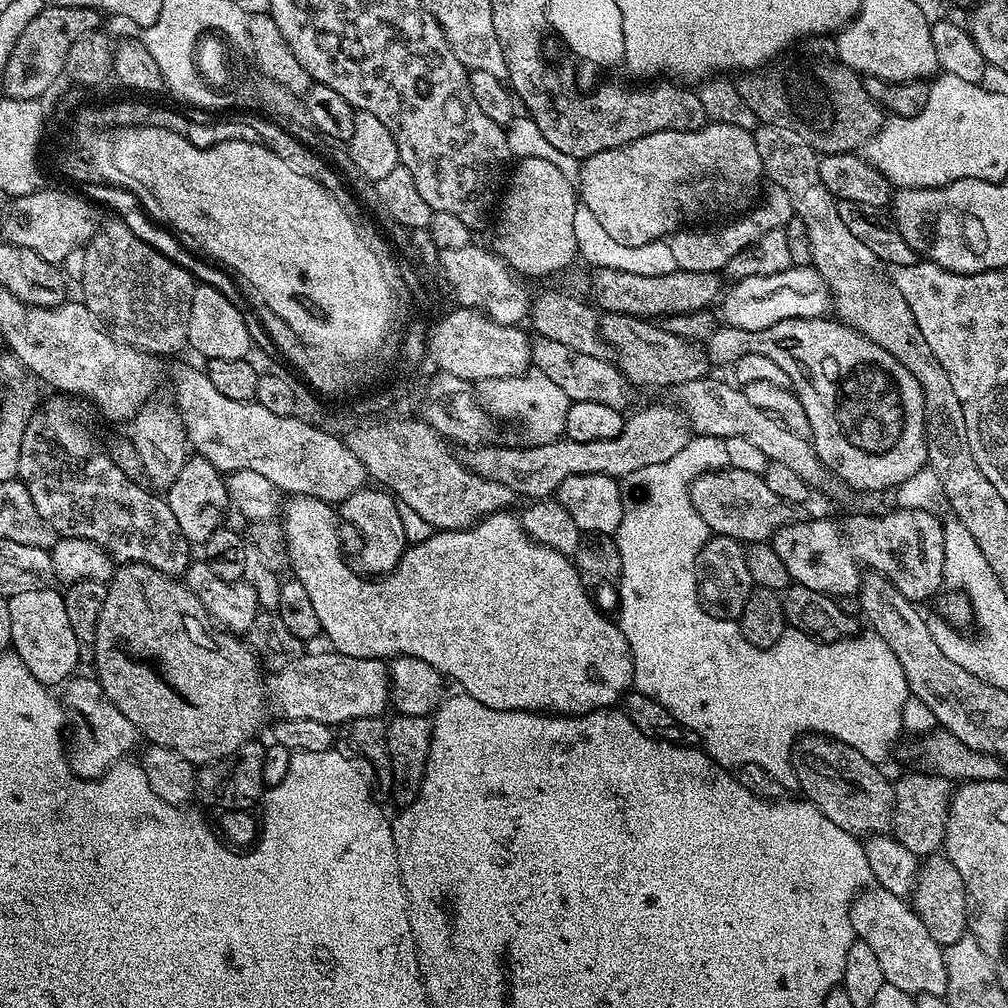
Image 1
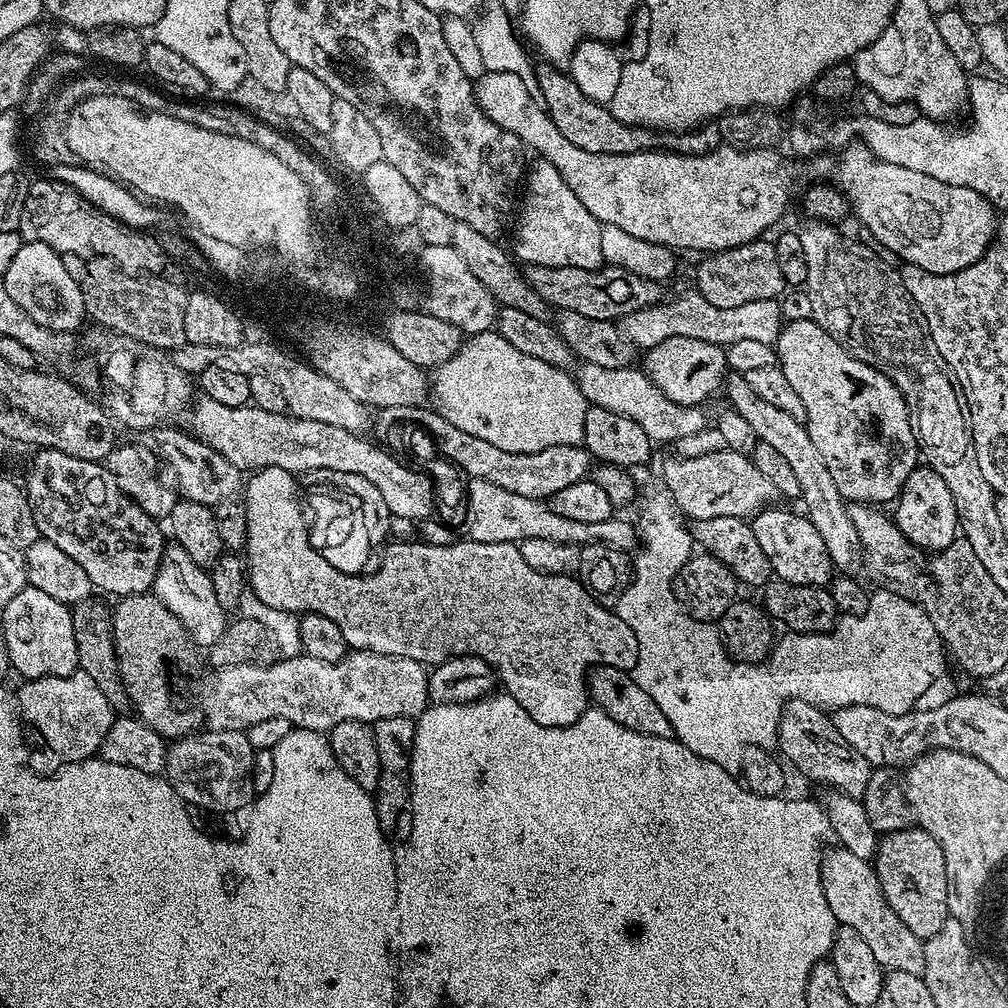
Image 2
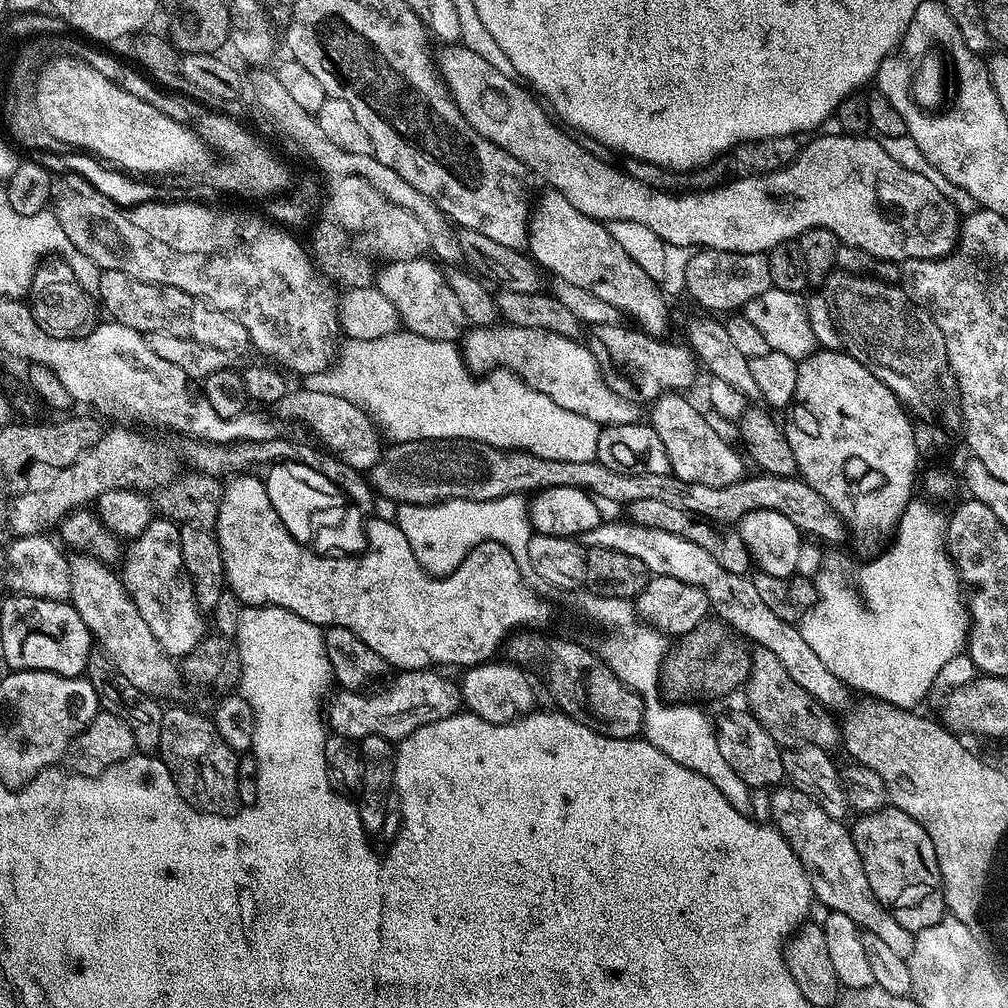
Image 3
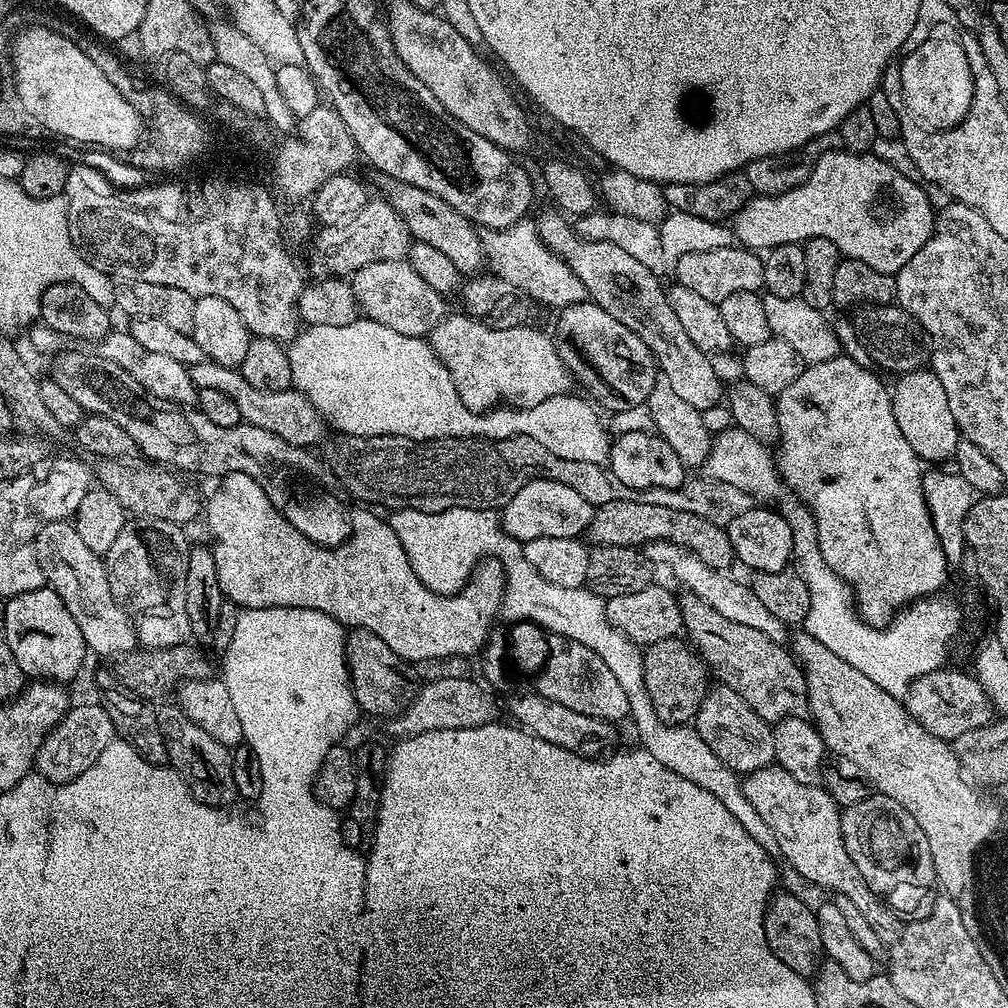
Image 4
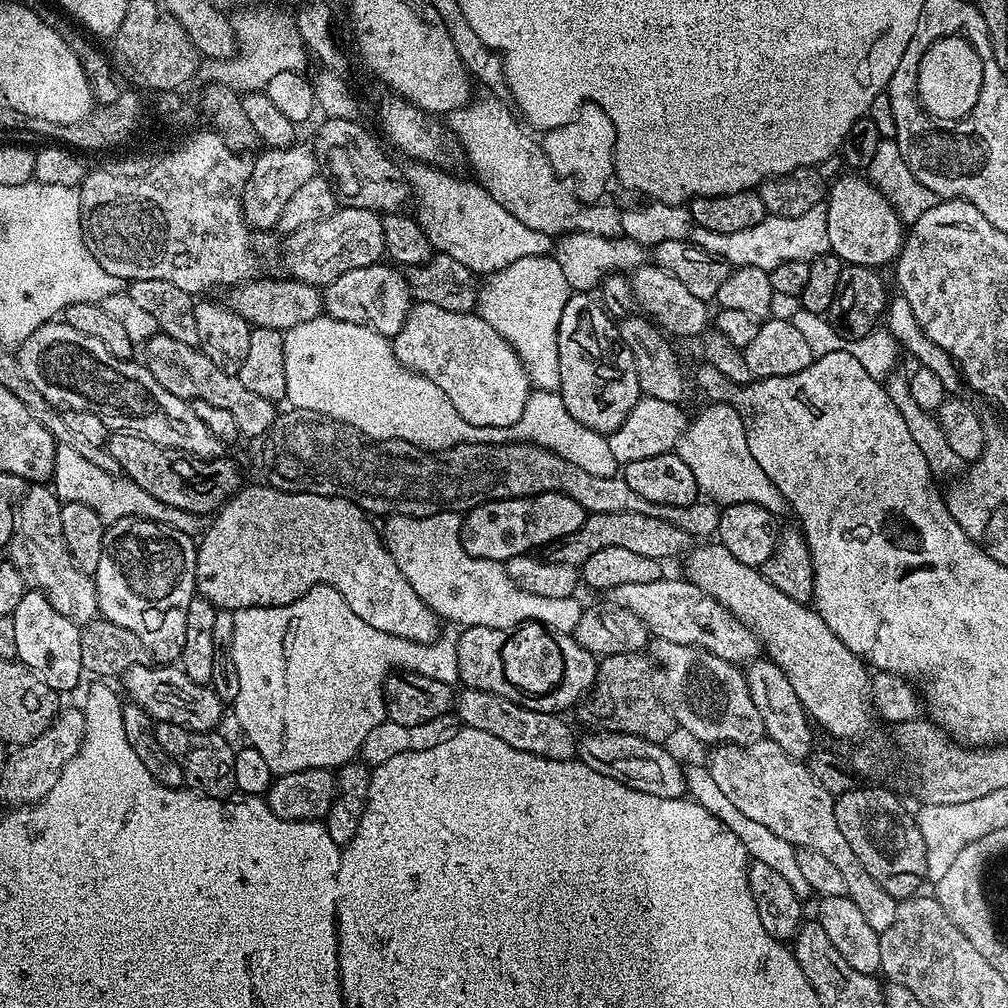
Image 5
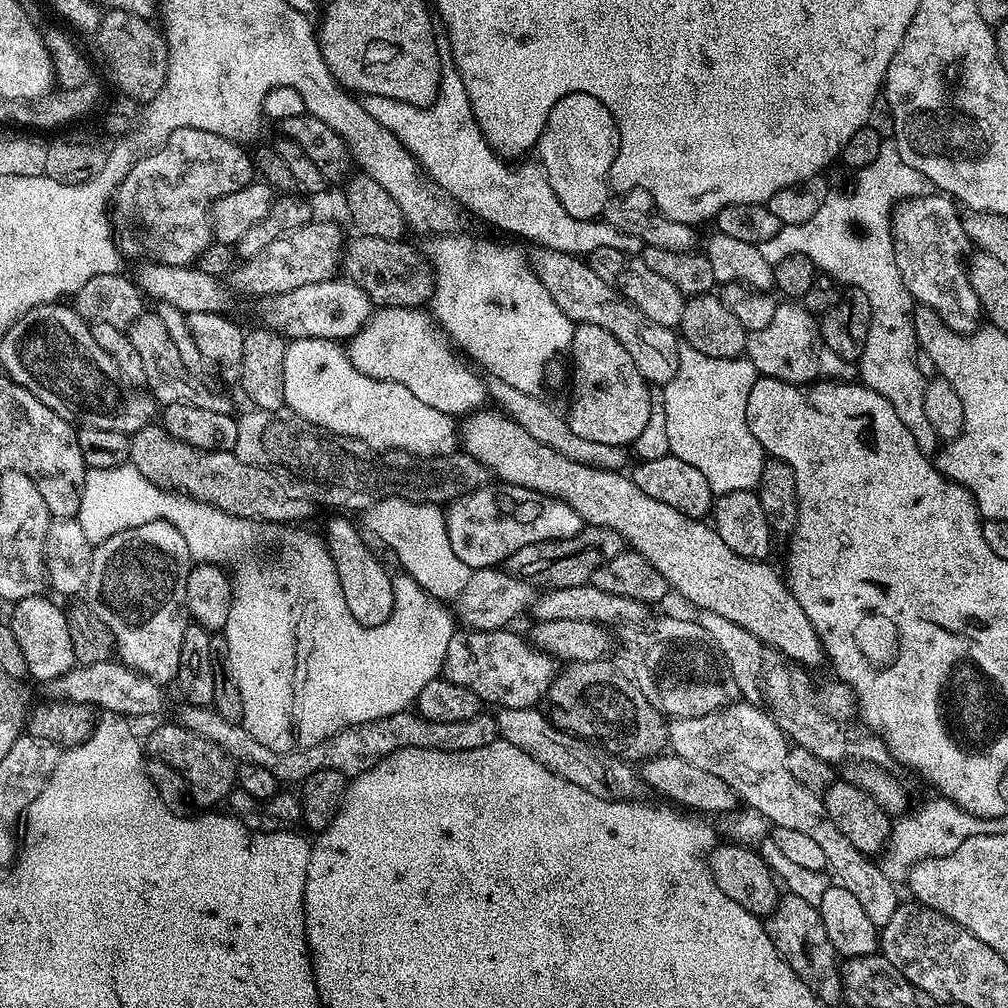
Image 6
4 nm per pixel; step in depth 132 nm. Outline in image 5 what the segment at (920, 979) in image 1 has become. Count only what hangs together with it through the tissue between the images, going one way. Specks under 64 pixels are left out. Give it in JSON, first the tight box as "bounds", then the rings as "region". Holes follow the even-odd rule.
{"bounds":[706,738,898,933],"region":[[[767,738],[753,744],[722,744],[713,747],[711,752],[712,757],[706,760],[708,773],[737,810],[742,810],[746,818],[766,826],[766,830],[774,830],[774,834],[778,834],[778,838],[782,838],[787,844],[796,848],[813,848],[818,850],[818,854],[830,858],[830,862],[834,862],[834,866],[842,870],[847,895],[858,906],[858,910],[862,910],[866,922],[870,922],[870,926],[874,926],[878,933],[890,930],[898,902],[890,894],[886,894],[886,890],[882,890],[882,886],[878,886],[878,882],[874,882],[870,874],[866,874],[862,862],[858,862],[858,854],[854,854],[854,850],[850,850],[849,844],[846,843],[846,838],[842,838],[842,830],[838,830],[838,822],[834,818],[836,801],[828,793],[826,786],[818,786],[814,774],[810,774],[807,763],[791,760],[786,750],[782,750],[782,746]]]}

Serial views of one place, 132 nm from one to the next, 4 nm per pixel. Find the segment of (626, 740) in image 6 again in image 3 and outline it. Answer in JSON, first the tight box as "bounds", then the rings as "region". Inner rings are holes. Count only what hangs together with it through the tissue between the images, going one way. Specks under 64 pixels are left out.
{"bounds":[660,614,752,698],"region":[[[710,614],[698,622],[694,630],[675,641],[674,651],[664,660],[664,667],[660,669],[660,687],[672,698],[728,696],[735,688],[743,689],[747,685],[752,669],[752,653],[749,641],[726,621]]]}

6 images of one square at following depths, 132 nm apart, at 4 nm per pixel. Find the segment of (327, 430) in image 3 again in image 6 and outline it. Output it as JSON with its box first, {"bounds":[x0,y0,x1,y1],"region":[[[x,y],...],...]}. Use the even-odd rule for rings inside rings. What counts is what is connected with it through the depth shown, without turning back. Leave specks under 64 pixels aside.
{"bounds":[130,310,233,414],"region":[[[148,310],[143,316],[139,316],[131,326],[130,335],[134,350],[138,350],[138,355],[142,358],[147,391],[151,392],[161,405],[189,404],[202,410],[215,410],[218,414],[229,414],[233,411],[231,402],[222,393],[215,392],[207,383],[198,382],[189,376],[169,331],[155,311]]]}

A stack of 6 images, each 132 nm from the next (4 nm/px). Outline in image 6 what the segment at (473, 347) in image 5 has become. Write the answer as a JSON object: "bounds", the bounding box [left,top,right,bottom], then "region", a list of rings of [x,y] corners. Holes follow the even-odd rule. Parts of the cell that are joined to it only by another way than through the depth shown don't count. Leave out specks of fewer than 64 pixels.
{"bounds":[346,307,489,417],"region":[[[377,307],[368,325],[347,341],[346,351],[350,362],[354,362],[362,374],[398,382],[398,386],[406,386],[414,398],[426,402],[426,406],[434,406],[434,410],[442,410],[447,416],[467,417],[481,411],[485,407],[484,400],[489,399],[485,381],[480,381],[481,373],[457,351],[448,333],[438,326],[433,313],[423,307]]]}

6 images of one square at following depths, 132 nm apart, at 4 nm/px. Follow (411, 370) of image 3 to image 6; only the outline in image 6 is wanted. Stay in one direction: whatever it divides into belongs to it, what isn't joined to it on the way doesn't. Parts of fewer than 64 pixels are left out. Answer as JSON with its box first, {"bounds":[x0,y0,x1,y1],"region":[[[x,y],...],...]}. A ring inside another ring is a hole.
{"bounds":[282,234,574,456],"region":[[[460,234],[437,237],[431,242],[430,259],[432,273],[436,275],[436,289],[430,308],[439,327],[473,361],[478,360],[481,364],[479,367],[485,373],[488,371],[487,375],[491,379],[506,382],[506,386],[514,386],[514,390],[522,390],[525,394],[539,393],[548,363],[559,352],[569,351],[574,324],[566,314],[562,314],[558,302],[554,302],[554,298],[550,296],[550,290],[546,290],[546,286],[540,281],[535,267],[530,263],[530,256],[512,244],[462,238]],[[308,337],[292,340],[282,366],[282,386],[284,402],[289,409],[339,436],[352,435],[374,449],[401,448],[415,456],[445,456],[457,451],[458,424],[453,417],[442,414],[442,410],[434,410],[434,406],[426,406],[426,402],[414,398],[414,394],[410,394],[406,386],[398,386],[398,382],[386,382],[362,374],[354,362],[350,362],[345,345],[335,340]]]}

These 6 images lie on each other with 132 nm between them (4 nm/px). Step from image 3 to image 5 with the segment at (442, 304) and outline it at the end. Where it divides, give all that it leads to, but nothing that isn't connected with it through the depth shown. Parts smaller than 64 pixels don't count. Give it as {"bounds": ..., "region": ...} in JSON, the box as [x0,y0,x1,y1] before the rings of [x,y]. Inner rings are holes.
{"bounds":[322,262,414,338],"region":[[[388,262],[346,270],[342,278],[323,289],[322,295],[324,312],[330,318],[338,318],[338,322],[354,322],[358,326],[366,326],[389,338],[395,338],[402,330],[408,311],[414,303],[414,293],[408,287],[407,275]]]}

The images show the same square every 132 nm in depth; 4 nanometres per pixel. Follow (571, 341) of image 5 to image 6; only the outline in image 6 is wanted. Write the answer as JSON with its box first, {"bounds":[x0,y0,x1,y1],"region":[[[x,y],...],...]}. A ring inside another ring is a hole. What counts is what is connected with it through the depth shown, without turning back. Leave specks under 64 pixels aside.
{"bounds":[566,324,651,446],"region":[[[576,324],[572,329],[572,342],[570,345],[570,357],[572,356],[572,401],[568,404],[568,412],[566,411],[566,419],[570,430],[574,434],[578,434],[578,438],[586,438],[589,442],[606,442],[606,446],[632,446],[639,434],[646,427],[649,421],[651,410],[651,391],[647,380],[642,378],[642,374],[638,374],[638,366],[634,366],[634,358],[630,358],[630,354],[626,354],[626,346],[622,346],[622,342],[618,342],[618,338],[614,338],[614,334],[610,334],[606,330],[602,330],[602,326],[594,326],[593,324]]]}

